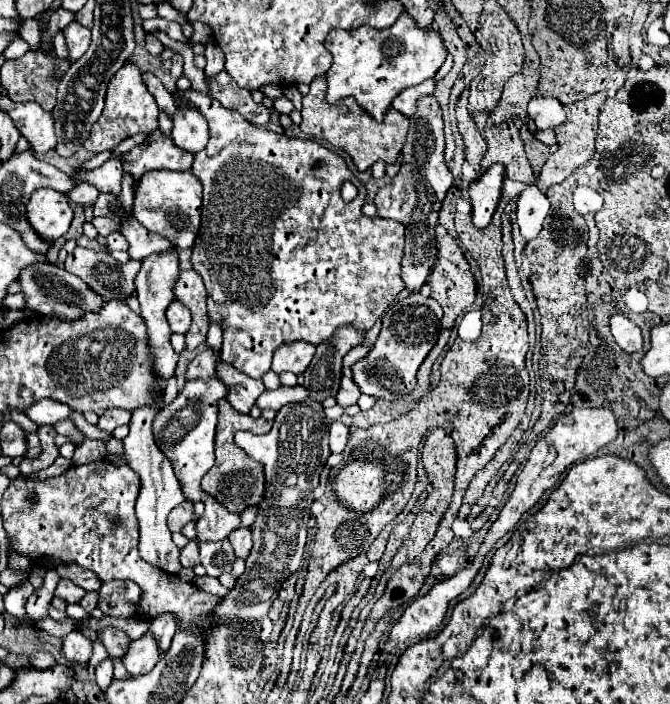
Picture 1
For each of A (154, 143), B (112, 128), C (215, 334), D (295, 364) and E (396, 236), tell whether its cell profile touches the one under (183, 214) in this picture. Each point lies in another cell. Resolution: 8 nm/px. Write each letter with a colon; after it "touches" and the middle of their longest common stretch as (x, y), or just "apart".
A: touches (161, 170)
B: apart
C: apart
D: apart
E: touches (200, 207)

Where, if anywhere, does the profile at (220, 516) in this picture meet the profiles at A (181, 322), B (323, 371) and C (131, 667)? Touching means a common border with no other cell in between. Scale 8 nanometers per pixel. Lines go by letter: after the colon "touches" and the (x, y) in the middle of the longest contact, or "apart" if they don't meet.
A: apart
B: apart
C: apart

